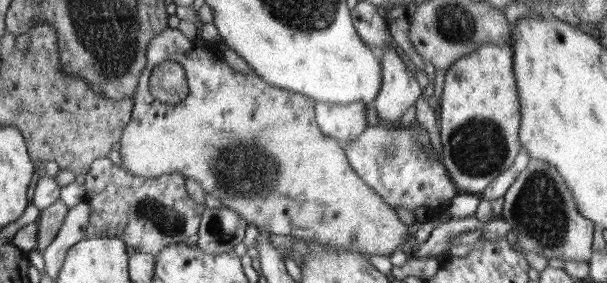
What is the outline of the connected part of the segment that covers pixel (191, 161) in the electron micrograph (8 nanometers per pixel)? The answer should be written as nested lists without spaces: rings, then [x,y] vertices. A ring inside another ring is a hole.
[[[166,29],[146,47],[146,69],[132,97],[134,109],[130,125],[126,125],[118,149],[122,169],[138,177],[164,177],[166,173],[182,173],[184,179],[198,181],[204,193],[216,197],[222,205],[236,211],[248,225],[268,231],[270,235],[288,235],[300,241],[358,251],[362,255],[386,255],[402,249],[408,227],[400,223],[394,209],[366,185],[350,167],[342,145],[318,131],[314,119],[314,101],[302,93],[272,87],[254,73],[240,73],[226,65],[204,39],[186,39],[178,29]],[[170,61],[186,71],[188,97],[178,107],[162,105],[148,93],[148,77],[154,67]]]

